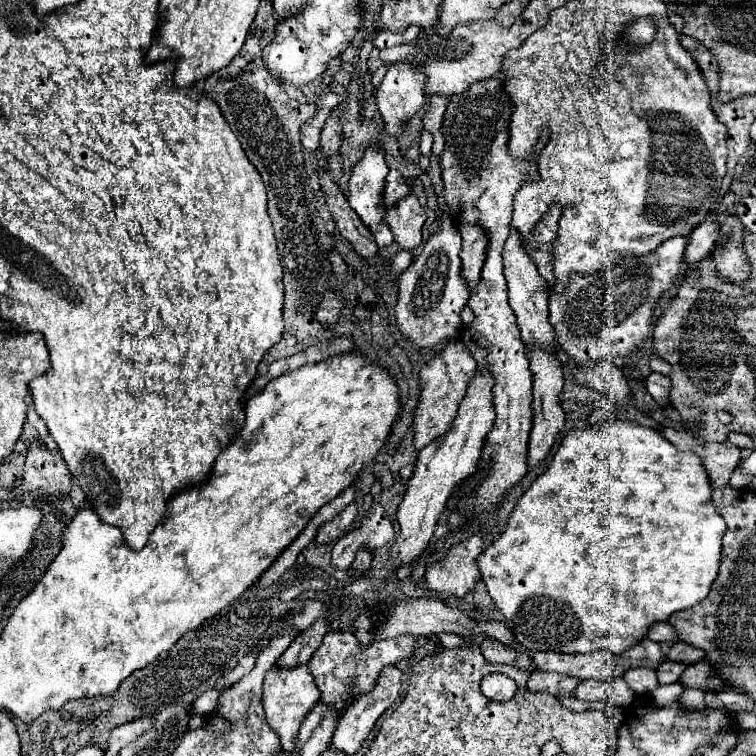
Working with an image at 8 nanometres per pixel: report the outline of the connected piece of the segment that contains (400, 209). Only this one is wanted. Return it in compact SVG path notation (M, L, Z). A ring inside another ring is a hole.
M409 194L397 206L389 208L385 214L385 222L391 226L395 242L401 246L401 250L411 252L423 242L421 230L425 224L425 210L419 204L417 196Z

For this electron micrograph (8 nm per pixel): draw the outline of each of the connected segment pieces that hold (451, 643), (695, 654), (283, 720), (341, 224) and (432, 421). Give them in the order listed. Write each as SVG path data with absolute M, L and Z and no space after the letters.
M437 634L437 640L441 642L443 648L457 648L457 646L465 646L467 640L457 636L457 634Z
M675 642L667 654L671 662L683 662L683 664L693 664L697 660L705 658L705 652L687 644L687 642Z
M299 666L299 668L293 668L293 670L271 668L267 672L265 682L263 682L263 708L265 708L265 714L267 714L269 726L281 738L281 746L283 746L285 754L293 754L301 722L305 720L307 712L311 712L311 708L317 702L319 702L319 688L315 686L311 674L307 672L307 666Z
M321 174L321 188L327 194L327 208L333 214L337 228L343 238L351 242L351 246L357 250L357 254L369 258L377 254L377 244L369 228L361 222L361 218L353 212L353 208L347 204L345 196L341 194L339 186L331 182L329 174Z
M451 340L445 346L445 350L439 352L435 358L431 358L427 362L427 366L421 370L423 394L421 394L421 404L415 412L415 422L413 422L413 428L415 428L413 446L417 450L427 446L435 438L443 436L451 428L459 402L465 398L465 392L469 388L469 382L471 382L471 376L475 374L475 370L477 370L477 364L461 340Z

